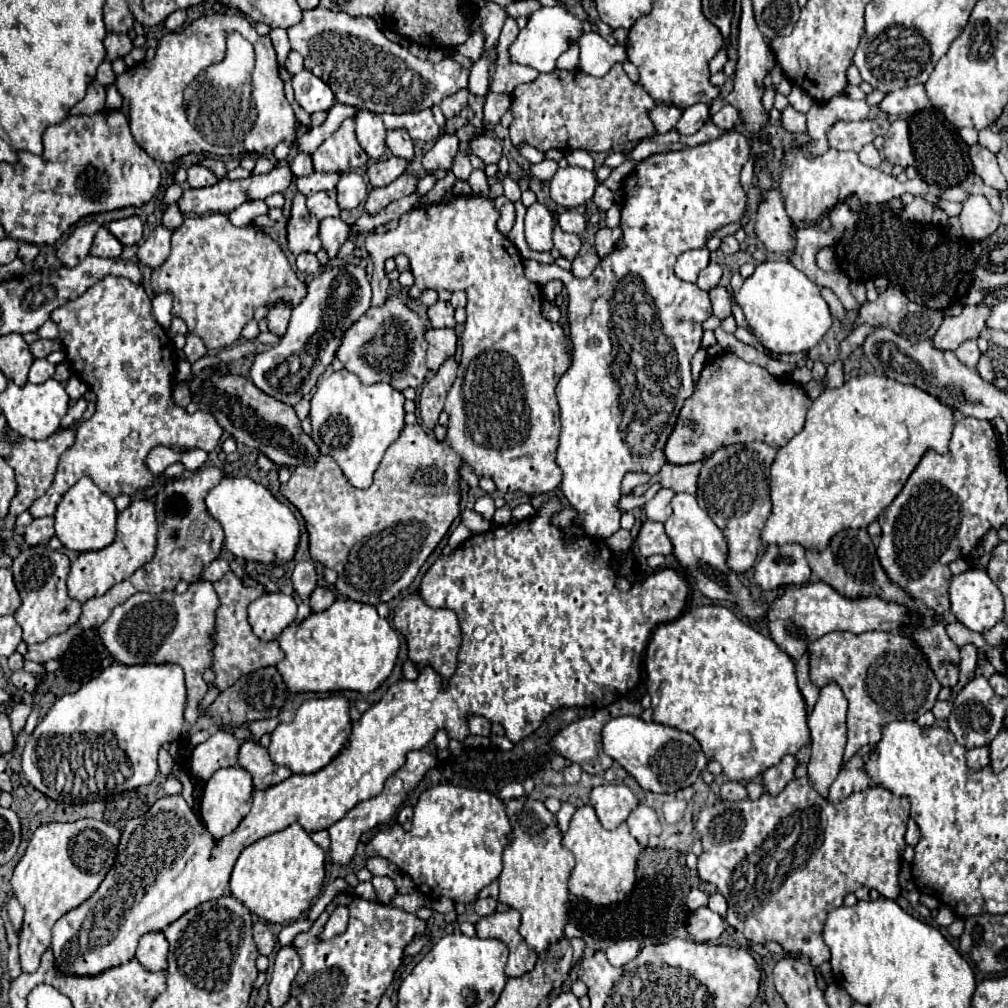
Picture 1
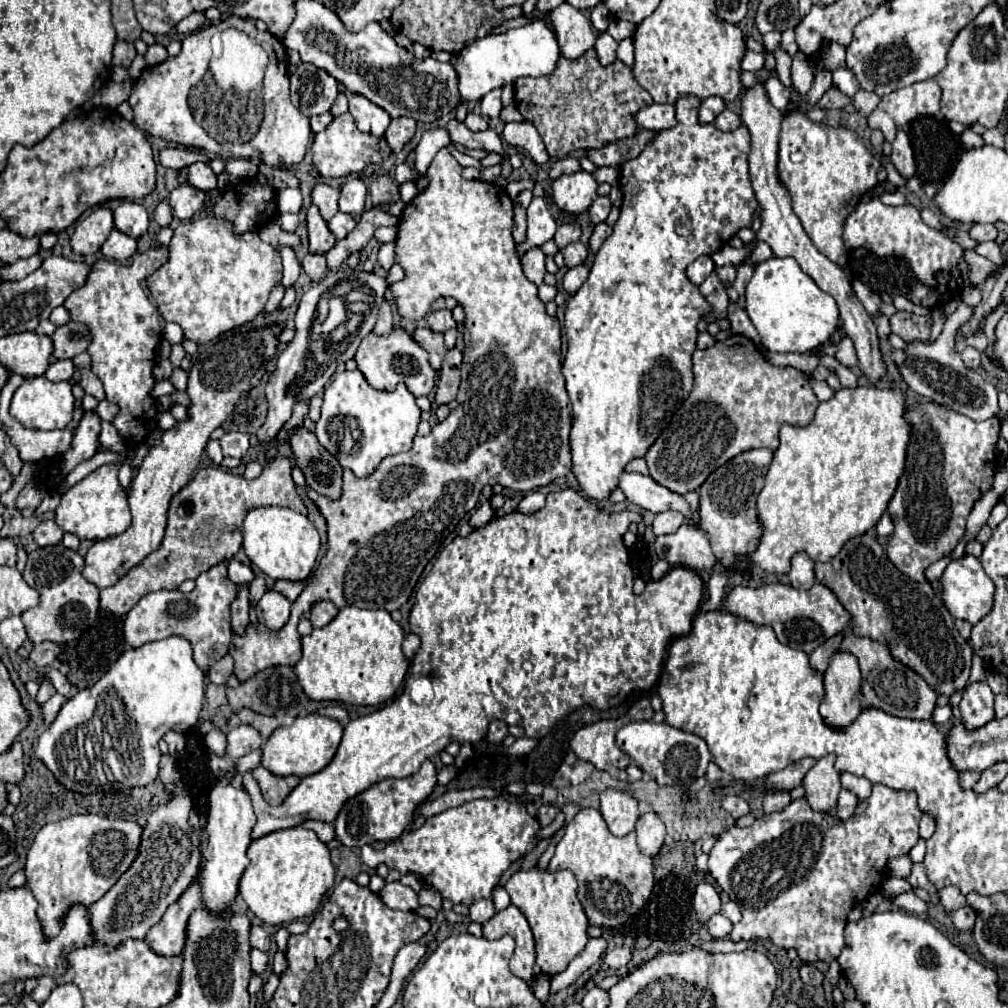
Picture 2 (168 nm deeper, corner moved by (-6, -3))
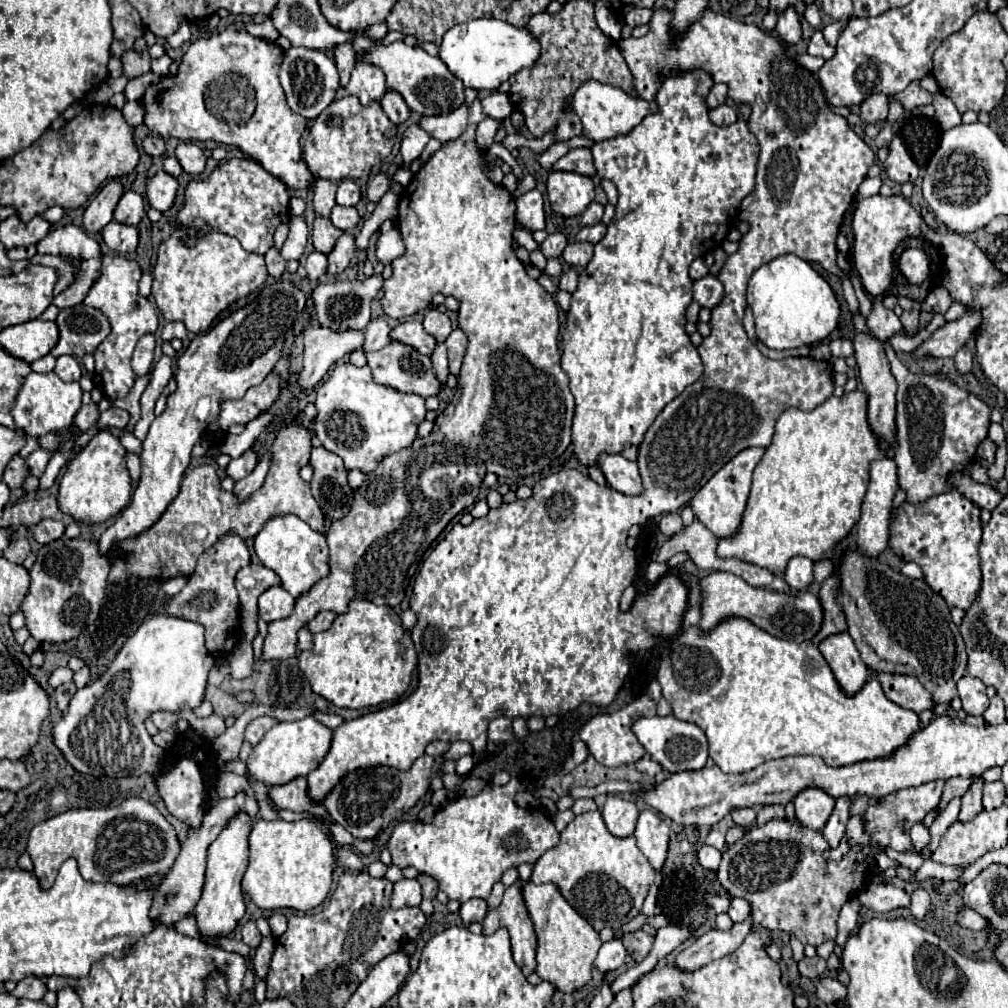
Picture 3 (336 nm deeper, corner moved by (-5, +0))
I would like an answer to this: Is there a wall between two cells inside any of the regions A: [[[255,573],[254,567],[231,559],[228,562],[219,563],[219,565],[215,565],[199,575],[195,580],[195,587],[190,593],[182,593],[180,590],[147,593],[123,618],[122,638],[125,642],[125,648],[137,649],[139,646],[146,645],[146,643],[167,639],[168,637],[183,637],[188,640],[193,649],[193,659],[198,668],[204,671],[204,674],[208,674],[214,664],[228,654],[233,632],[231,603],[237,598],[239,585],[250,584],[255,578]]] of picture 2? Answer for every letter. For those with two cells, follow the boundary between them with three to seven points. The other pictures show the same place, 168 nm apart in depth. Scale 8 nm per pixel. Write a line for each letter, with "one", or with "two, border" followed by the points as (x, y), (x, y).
A: two, border (226, 562), (226, 575), (238, 586)

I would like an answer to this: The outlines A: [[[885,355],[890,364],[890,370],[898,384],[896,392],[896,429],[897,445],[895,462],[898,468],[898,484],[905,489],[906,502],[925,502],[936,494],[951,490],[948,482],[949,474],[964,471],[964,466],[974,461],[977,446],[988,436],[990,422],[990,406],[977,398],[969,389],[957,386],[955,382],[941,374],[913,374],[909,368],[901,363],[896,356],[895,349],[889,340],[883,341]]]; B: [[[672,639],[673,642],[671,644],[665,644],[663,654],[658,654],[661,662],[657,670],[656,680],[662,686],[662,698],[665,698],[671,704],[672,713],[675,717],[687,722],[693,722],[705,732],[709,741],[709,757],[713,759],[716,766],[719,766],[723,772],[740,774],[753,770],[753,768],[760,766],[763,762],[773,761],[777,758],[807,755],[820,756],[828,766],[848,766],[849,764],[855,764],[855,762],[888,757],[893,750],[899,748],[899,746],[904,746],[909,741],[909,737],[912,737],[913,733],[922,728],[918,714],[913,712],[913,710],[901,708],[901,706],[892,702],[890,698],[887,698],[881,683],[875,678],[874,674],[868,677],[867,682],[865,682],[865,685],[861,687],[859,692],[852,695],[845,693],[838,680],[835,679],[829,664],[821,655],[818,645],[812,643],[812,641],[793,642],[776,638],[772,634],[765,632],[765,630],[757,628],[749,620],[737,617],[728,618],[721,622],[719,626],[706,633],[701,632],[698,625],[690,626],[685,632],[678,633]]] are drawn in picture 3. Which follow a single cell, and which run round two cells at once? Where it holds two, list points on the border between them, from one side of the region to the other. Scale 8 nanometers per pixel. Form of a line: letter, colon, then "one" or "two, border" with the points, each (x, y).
A: one
B: one

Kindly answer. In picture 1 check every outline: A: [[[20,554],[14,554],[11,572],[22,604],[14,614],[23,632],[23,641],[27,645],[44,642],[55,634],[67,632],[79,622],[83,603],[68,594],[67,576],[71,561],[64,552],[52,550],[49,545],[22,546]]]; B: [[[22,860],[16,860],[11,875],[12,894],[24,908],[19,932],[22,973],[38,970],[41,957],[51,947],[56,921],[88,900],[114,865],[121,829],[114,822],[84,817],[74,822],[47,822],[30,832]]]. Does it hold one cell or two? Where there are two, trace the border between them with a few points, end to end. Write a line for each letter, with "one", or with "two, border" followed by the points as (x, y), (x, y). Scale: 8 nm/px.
A: one
B: one

